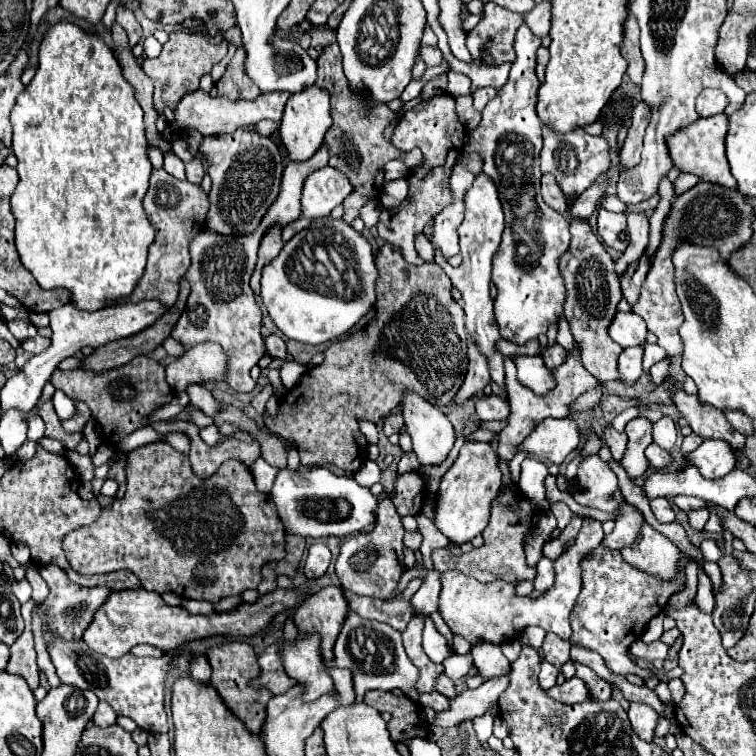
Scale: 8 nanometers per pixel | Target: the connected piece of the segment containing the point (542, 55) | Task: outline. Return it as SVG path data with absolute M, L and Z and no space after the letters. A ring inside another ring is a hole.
M541 47L537 51L537 77L539 77L539 81L543 81L543 73L545 73L547 61L549 61L549 49L547 47Z

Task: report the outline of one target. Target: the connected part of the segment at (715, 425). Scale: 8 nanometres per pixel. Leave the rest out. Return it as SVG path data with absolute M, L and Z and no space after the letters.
M673 389L673 401L675 401L681 417L687 419L687 423L695 435L699 435L703 439L723 439L735 449L735 455L737 455L735 469L745 471L751 467L749 459L743 455L745 437L729 425L723 411L713 409L711 405L701 405L697 401L697 395L687 395L687 393L683 393L683 389Z

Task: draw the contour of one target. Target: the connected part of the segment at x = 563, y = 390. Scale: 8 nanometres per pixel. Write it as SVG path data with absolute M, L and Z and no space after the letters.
M576 343L574 353L568 354L567 361L559 369L555 369L553 375L557 379L557 387L551 393L547 393L545 397L537 397L517 381L517 371L515 371L513 357L505 357L505 389L507 389L507 397L509 397L509 405L511 405L511 415L509 415L509 425L499 433L497 455L499 455L501 461L509 463L513 459L513 455L517 453L517 445L521 441L525 441L525 437L543 419L547 419L547 417L567 417L569 415L569 403L573 403L581 393L593 389L593 385L599 383L589 371L585 371L585 367L579 359L579 346Z

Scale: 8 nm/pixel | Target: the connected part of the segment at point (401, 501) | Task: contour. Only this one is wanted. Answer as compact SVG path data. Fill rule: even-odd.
M419 471L403 473L395 479L395 495L393 505L397 507L399 515L419 515L425 499L425 485Z

